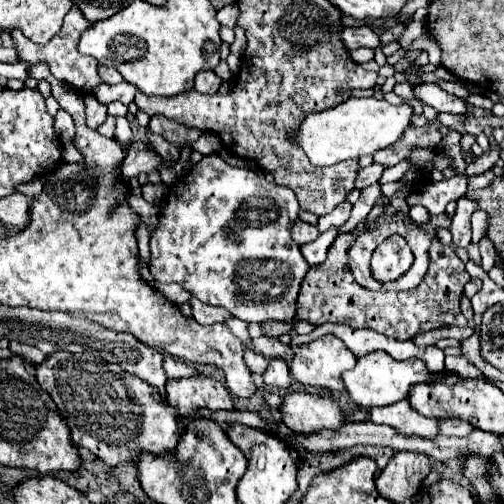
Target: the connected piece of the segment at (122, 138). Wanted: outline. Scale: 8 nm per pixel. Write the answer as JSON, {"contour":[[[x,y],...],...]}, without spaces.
{"contour":[[[124,116],[116,118],[116,130],[114,130],[114,138],[120,142],[120,144],[128,144],[128,140],[132,140],[132,130],[130,130],[130,124]]]}

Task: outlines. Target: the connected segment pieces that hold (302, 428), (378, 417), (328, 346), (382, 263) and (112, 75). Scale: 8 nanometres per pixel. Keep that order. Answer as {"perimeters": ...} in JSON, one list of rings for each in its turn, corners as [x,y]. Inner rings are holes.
{"perimeters":[[[[308,392],[284,394],[280,416],[282,422],[298,434],[312,434],[322,428],[336,430],[346,422],[336,400],[332,400],[330,396],[318,396]]],[[[402,400],[402,404],[390,404],[390,408],[372,408],[370,418],[376,424],[392,426],[404,436],[420,436],[432,440],[440,432],[440,420],[418,414],[408,404],[408,400]]],[[[326,334],[304,344],[290,362],[290,374],[296,382],[314,388],[342,390],[342,372],[354,368],[356,356],[334,334]]],[[[398,234],[384,240],[372,254],[372,276],[376,280],[396,280],[412,266],[412,250]]],[[[100,66],[98,74],[100,74],[100,78],[102,78],[106,84],[118,84],[118,82],[124,80],[118,70],[112,70],[112,68],[108,68],[108,66]]]]}

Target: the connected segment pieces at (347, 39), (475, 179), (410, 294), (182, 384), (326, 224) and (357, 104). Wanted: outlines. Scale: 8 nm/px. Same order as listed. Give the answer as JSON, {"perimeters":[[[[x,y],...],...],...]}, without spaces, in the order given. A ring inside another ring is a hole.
{"perimeters":[[[[370,26],[344,28],[342,42],[346,44],[348,50],[356,50],[356,48],[362,48],[362,46],[366,46],[366,48],[378,48],[380,46],[380,38]]],[[[488,170],[486,174],[480,174],[480,176],[470,176],[468,188],[469,190],[486,188],[492,182],[492,178],[494,178],[494,172],[492,170]]],[[[376,218],[372,224],[360,224],[354,232],[342,232],[332,242],[328,250],[328,258],[322,266],[310,268],[308,274],[302,280],[300,296],[298,296],[298,308],[296,314],[304,322],[318,324],[346,324],[350,328],[370,328],[376,332],[382,332],[396,340],[412,340],[422,332],[424,322],[436,322],[442,326],[466,326],[466,318],[460,312],[460,294],[464,292],[464,284],[470,280],[470,274],[464,268],[464,262],[454,254],[452,248],[444,248],[436,238],[430,248],[430,266],[426,276],[422,278],[422,284],[414,290],[402,290],[402,292],[372,292],[350,276],[350,270],[346,268],[346,256],[350,250],[350,244],[370,228],[376,228],[382,218]]],[[[194,374],[190,378],[178,378],[166,382],[166,396],[170,406],[174,406],[180,416],[190,416],[196,406],[206,406],[210,410],[232,410],[232,394],[214,378],[204,374]]],[[[350,202],[338,204],[338,208],[334,208],[334,212],[326,214],[326,216],[322,216],[322,218],[318,220],[318,224],[316,224],[318,230],[324,232],[326,228],[332,228],[332,226],[340,228],[340,226],[350,218],[350,210],[352,210],[352,204],[350,204]]],[[[350,98],[334,108],[328,108],[326,112],[306,116],[296,134],[296,140],[314,166],[332,166],[342,160],[360,158],[364,154],[372,156],[376,150],[394,144],[410,126],[410,116],[410,104],[392,106],[386,100],[376,98]]]]}

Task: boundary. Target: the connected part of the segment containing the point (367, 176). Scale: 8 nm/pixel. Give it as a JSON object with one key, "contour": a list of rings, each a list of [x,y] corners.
{"contour":[[[370,164],[370,166],[362,168],[362,170],[358,172],[358,178],[356,178],[356,188],[362,190],[362,188],[378,182],[380,176],[382,176],[382,172],[384,172],[384,168],[386,168],[386,166],[382,166],[382,164]]]}

